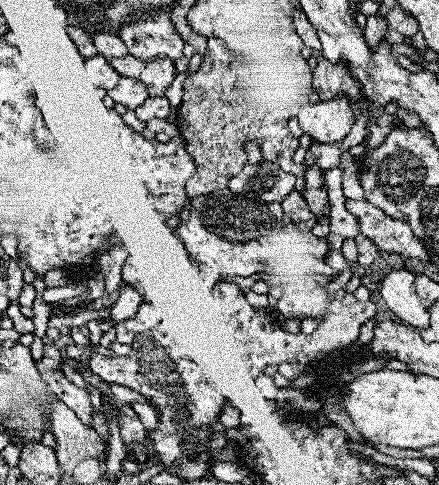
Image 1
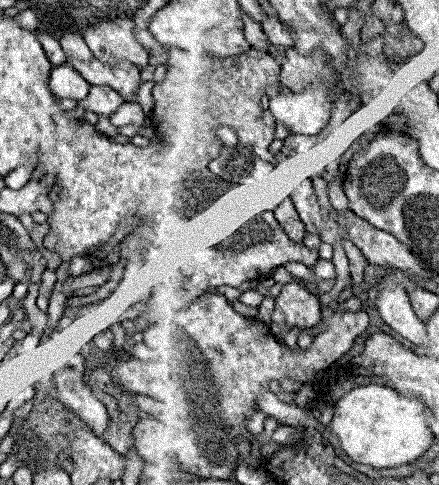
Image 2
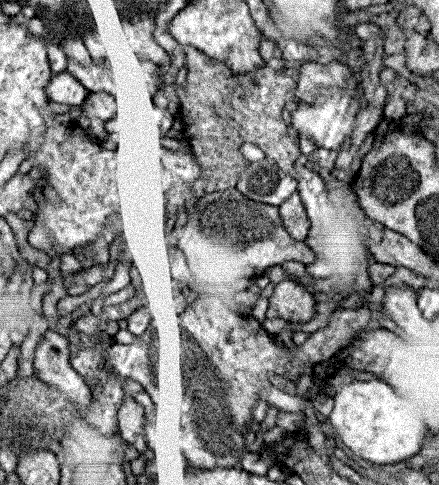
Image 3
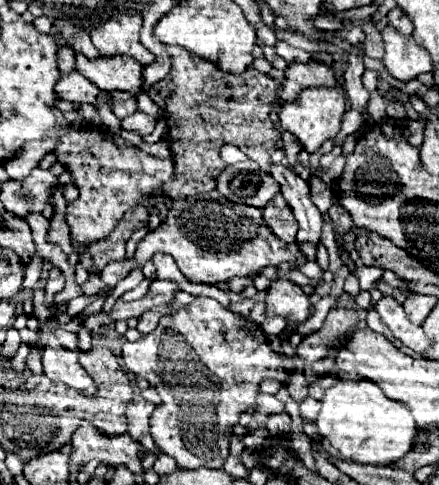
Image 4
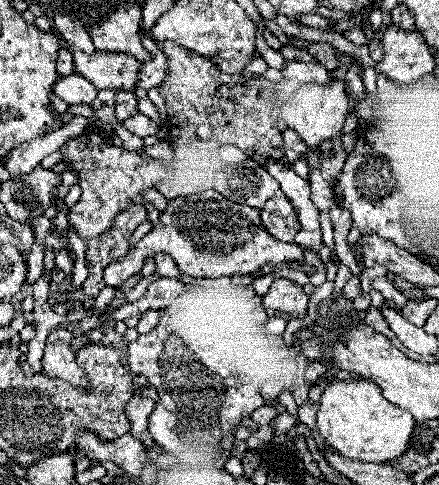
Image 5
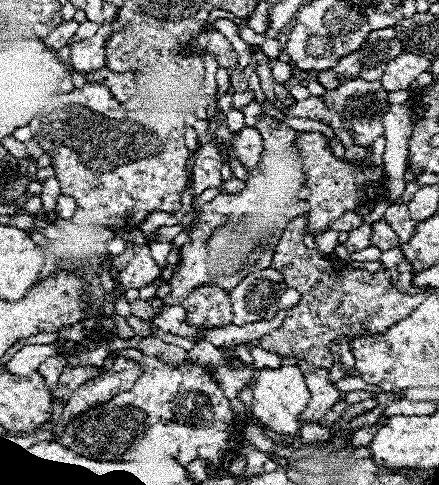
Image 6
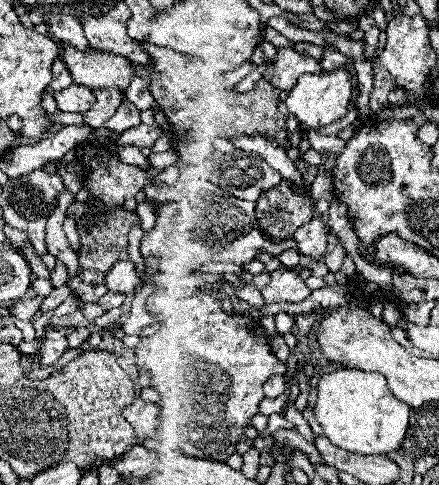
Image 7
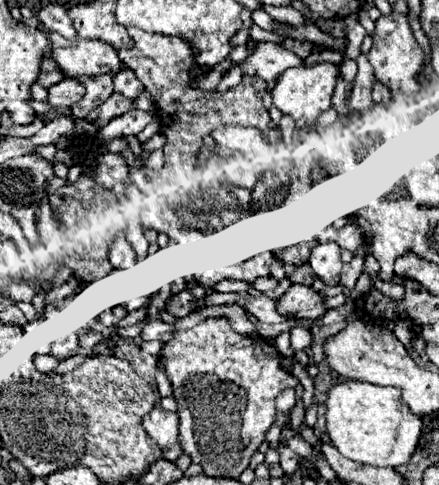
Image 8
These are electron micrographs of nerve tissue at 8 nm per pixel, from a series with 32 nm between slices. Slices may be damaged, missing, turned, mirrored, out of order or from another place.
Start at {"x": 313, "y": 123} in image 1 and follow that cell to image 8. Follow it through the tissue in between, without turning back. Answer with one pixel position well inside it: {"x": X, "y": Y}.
{"x": 301, "y": 94}

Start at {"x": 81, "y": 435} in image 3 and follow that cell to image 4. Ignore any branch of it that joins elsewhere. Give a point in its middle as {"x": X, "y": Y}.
{"x": 88, "y": 444}

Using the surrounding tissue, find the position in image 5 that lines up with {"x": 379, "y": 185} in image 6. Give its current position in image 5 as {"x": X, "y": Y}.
{"x": 85, "y": 139}

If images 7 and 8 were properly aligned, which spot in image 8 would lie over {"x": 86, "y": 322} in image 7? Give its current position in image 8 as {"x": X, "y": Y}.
{"x": 101, "y": 323}

